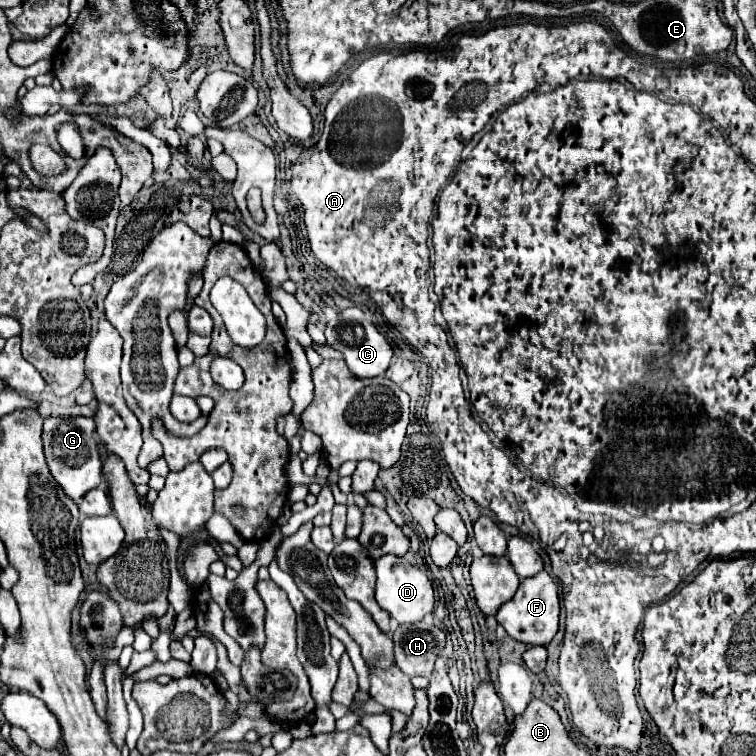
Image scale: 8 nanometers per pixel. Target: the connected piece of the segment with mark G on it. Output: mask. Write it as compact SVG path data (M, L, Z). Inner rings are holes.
M45 417L43 447L49 471L73 501L79 501L87 491L99 487L103 481L103 463L97 445L95 421L91 417Z

